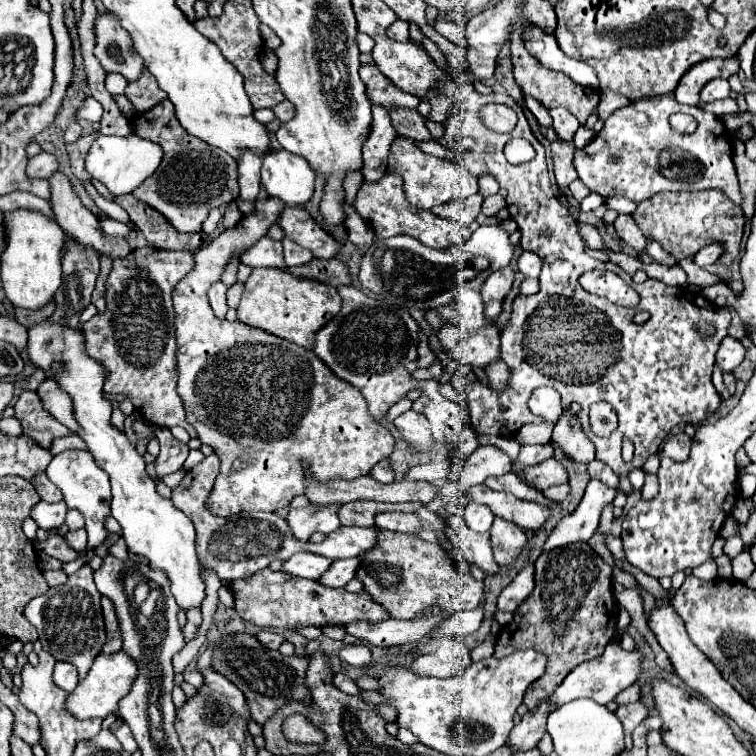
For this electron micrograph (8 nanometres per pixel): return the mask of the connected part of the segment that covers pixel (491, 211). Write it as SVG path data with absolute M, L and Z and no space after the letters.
M490 195L490 197L486 197L484 203L482 203L482 213L484 213L486 217L496 217L498 211L504 209L504 207L506 207L506 201L504 201L502 195Z

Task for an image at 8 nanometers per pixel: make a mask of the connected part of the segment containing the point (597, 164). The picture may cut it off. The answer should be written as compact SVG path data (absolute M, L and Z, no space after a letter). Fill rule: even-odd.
M674 95L662 97L648 97L630 103L628 107L616 109L604 123L602 131L582 149L574 151L574 167L578 179L592 191L598 193L604 201L610 197L628 197L636 203L654 197L662 191L704 191L704 189L718 189L726 193L726 197L742 207L742 193L736 177L736 167L732 161L732 135L728 133L726 125L714 113L708 113L700 107L680 105ZM672 113L688 113L698 121L694 133L680 133L670 127L668 117Z

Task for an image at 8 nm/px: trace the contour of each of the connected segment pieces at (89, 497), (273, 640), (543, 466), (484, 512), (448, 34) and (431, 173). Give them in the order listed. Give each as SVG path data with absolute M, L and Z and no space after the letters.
M72 449L72 451L64 451L64 453L56 455L50 461L48 469L46 469L46 477L62 491L66 507L76 509L76 511L80 511L84 515L84 529L86 529L86 535L88 535L88 551L102 545L106 541L106 537L108 537L104 521L106 521L106 517L110 517L112 495L110 495L108 473L104 473L96 465L92 453Z
M262 629L256 637L258 637L258 641L260 641L264 647L268 647L268 649L278 649L278 647L282 645L282 641L284 641L282 633L272 631L272 629Z
M554 457L546 459L546 461L538 463L538 465L534 465L532 469L524 469L522 475L524 475L524 479L528 483L532 483L540 491L544 491L544 489L548 489L552 485L568 483L568 471L566 471L566 467L560 461L556 461Z
M472 501L472 503L468 503L468 507L466 507L466 521L468 521L468 525L470 525L474 531L484 533L484 531L490 529L490 525L492 525L492 521L494 521L494 513L492 513L488 507Z
M436 21L434 29L446 37L448 41L452 41L454 45L458 45L460 49L466 49L466 37L464 37L464 29L458 27L456 23L450 23L450 21Z
M396 137L392 141L386 171L396 173L404 179L406 199L410 205L414 205L418 209L432 209L434 205L444 205L450 201L466 199L470 195L478 193L478 179L464 165L426 155L416 147L416 141L412 141L408 137Z

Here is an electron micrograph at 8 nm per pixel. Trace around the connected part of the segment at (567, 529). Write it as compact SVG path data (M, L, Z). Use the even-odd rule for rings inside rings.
M590 479L578 509L556 525L556 529L544 543L544 551L576 541L588 541L598 529L602 509L610 505L620 491L622 491L620 487L606 487L598 479Z

